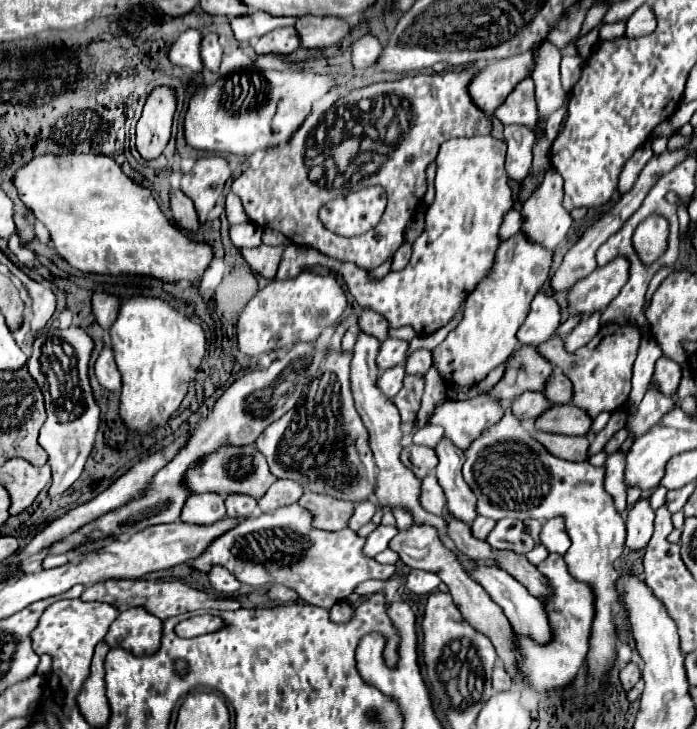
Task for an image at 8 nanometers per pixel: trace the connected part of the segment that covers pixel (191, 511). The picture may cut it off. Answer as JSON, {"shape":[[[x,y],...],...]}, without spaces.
{"shape":[[[217,493],[191,495],[181,513],[181,521],[189,525],[211,525],[223,517],[225,517],[225,499]]]}

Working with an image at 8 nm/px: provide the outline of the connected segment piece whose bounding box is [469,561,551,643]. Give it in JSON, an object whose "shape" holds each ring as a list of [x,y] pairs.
{"shape":[[[473,561],[473,563],[475,563],[475,571],[469,571],[471,579],[475,579],[491,595],[491,599],[503,609],[503,613],[507,615],[513,629],[517,633],[533,637],[537,643],[547,643],[551,639],[551,631],[549,631],[547,613],[543,609],[543,603],[539,599],[535,599],[515,577],[507,575],[507,571],[503,571],[501,567],[479,563],[479,561]]]}

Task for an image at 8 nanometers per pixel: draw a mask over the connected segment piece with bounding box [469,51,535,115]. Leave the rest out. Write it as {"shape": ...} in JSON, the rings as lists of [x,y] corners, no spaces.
{"shape":[[[531,51],[485,65],[477,71],[469,85],[473,103],[491,115],[507,99],[517,83],[521,83],[525,77],[531,77],[533,69],[535,61]]]}

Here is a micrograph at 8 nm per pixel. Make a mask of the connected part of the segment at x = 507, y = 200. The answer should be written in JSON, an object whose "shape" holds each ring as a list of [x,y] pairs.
{"shape":[[[491,135],[443,143],[437,155],[435,191],[435,201],[425,213],[423,233],[413,241],[413,255],[403,271],[369,283],[369,273],[355,263],[341,263],[311,247],[289,245],[279,263],[277,277],[291,279],[297,277],[305,265],[321,263],[335,269],[349,285],[355,301],[361,307],[381,313],[391,329],[409,325],[417,335],[439,331],[457,315],[467,295],[491,273],[495,263],[501,243],[499,227],[503,215],[513,207],[513,193],[505,171],[505,143]]]}

